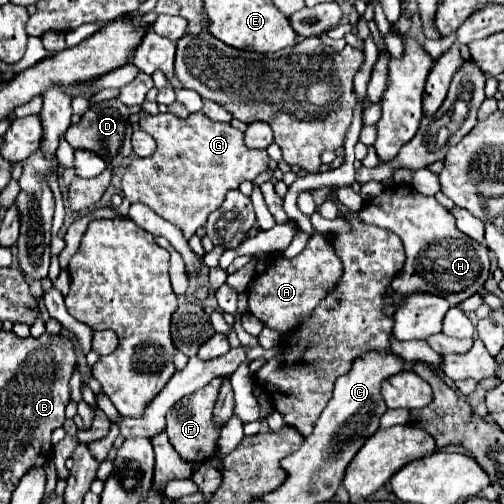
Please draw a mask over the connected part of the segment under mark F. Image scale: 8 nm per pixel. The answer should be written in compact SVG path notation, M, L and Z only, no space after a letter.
M213 379L203 389L177 401L175 407L167 413L167 429L165 431L169 435L169 443L179 453L179 457L187 463L205 463L213 455L217 455L217 439L219 439L221 425L213 423L213 407L219 397L219 387L221 387L221 379Z

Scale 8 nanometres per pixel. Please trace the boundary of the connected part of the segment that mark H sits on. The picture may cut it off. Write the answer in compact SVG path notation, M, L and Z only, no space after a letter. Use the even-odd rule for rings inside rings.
M391 185L381 195L369 199L359 211L365 223L389 229L397 233L405 247L405 267L393 279L391 287L399 295L411 293L433 293L445 297L453 307L467 297L475 295L489 277L489 249L455 227L453 215L437 203L435 197L425 197L413 187ZM449 239L461 239L463 243L439 243Z

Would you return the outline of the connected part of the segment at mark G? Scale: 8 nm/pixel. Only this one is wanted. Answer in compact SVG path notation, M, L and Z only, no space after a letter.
M143 111L139 127L143 131L147 131L157 141L157 149L153 155L143 157L143 159L133 159L127 165L125 175L121 179L121 189L131 203L145 203L159 217L177 225L183 231L185 239L191 239L195 235L195 231L207 223L209 213L215 211L217 207L221 207L227 191L237 189L243 181L253 181L259 173L263 173L267 169L267 159L269 159L267 151L253 151L253 149L245 147L243 133L239 129L231 127L229 123L211 121L201 111L189 115L187 119L179 119L171 113L147 115Z

